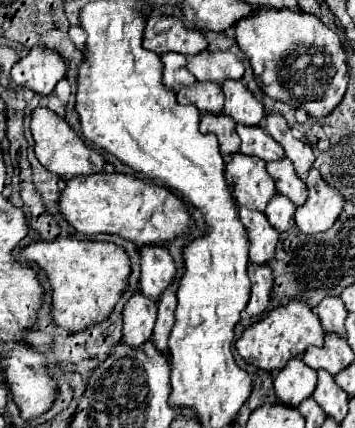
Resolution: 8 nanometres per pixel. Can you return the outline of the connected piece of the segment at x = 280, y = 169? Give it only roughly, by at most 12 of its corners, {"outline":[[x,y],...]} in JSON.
{"outline":[[289,157],[269,161],[277,191],[295,205],[307,197],[305,181]]}

